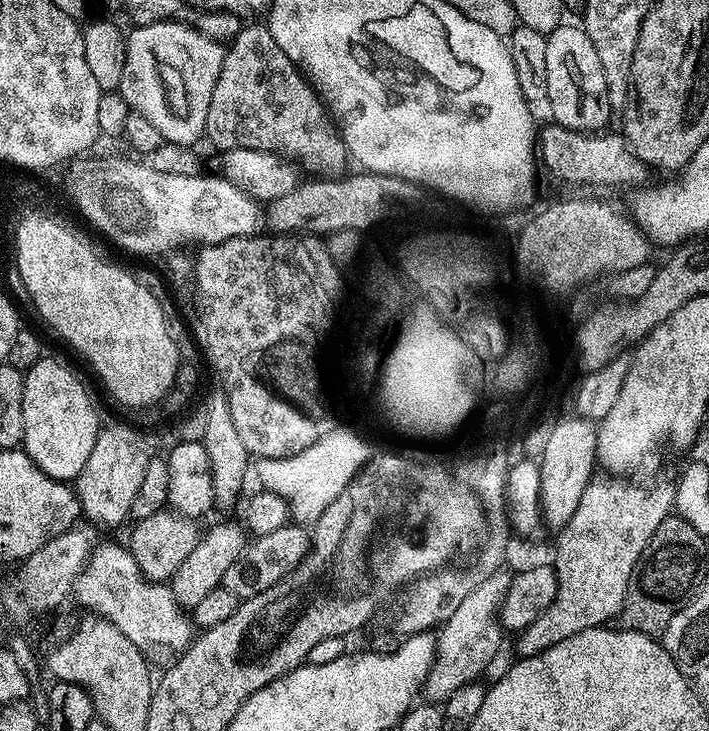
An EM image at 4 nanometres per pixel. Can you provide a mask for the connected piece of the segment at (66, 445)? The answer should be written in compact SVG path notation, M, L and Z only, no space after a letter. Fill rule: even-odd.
M39 359L35 365L24 372L22 386L22 430L24 439L22 450L50 478L65 482L75 481L82 466L86 466L86 458L90 458L90 450L94 450L94 442L102 431L102 423L96 417L96 408L84 389L84 384L60 360Z

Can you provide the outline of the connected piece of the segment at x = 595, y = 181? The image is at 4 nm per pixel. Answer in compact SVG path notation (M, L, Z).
M549 123L549 128L539 129L538 156L544 159L544 168L556 180L564 184L593 184L596 188L612 188L615 184L632 184L631 186L644 186L649 183L650 168L634 154L634 150L619 131L601 130L598 132L575 132L564 128L561 124Z

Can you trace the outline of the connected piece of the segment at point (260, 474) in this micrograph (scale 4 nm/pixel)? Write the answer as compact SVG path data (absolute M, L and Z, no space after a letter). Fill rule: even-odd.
M344 427L333 428L293 456L255 461L254 472L256 468L256 480L260 483L257 485L265 492L273 492L283 498L288 503L291 519L301 526L315 524L326 506L330 506L330 502L334 502L334 498L342 494L344 487L374 455L372 440L366 433Z

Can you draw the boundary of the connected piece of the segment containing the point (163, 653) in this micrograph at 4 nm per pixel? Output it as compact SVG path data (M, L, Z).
M97 543L83 572L76 575L71 595L91 615L101 616L106 622L118 626L134 646L149 661L171 662L192 643L194 625L189 613L180 607L167 583L148 580L127 547Z

